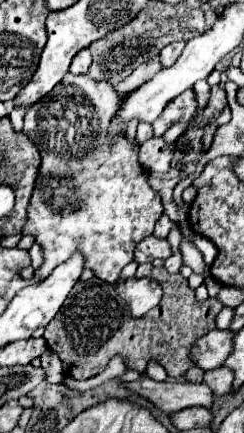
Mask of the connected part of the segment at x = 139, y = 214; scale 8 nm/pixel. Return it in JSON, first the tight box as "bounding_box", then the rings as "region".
{"bounding_box":[22,72,162,318],"region":[[[70,72],[48,96],[42,98],[42,102],[26,110],[24,134],[34,142],[42,158],[40,172],[34,184],[34,194],[28,206],[26,224],[22,226],[22,236],[24,234],[34,236],[36,244],[40,244],[44,254],[42,266],[34,270],[34,278],[28,284],[44,280],[58,264],[66,262],[74,252],[80,252],[84,256],[84,268],[90,268],[94,272],[94,278],[112,284],[118,296],[124,298],[126,304],[130,306],[132,316],[142,318],[148,310],[160,304],[161,285],[148,277],[141,279],[133,277],[120,282],[120,275],[122,268],[134,260],[136,244],[154,232],[154,224],[162,216],[162,202],[160,194],[152,190],[152,186],[148,184],[148,172],[138,162],[140,144],[130,142],[126,134],[118,134],[118,140],[112,140],[110,144],[108,130],[118,110],[120,98],[116,96],[110,84],[94,82],[86,74],[74,76]]]}

